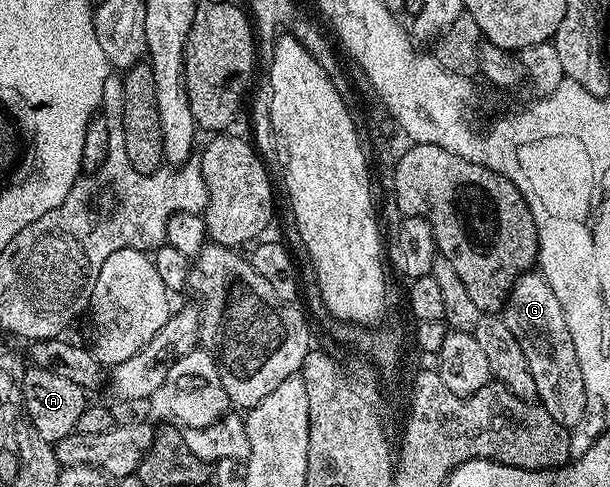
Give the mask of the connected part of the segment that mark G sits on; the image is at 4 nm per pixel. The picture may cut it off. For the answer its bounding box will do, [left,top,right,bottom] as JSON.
[501,271,587,427]

